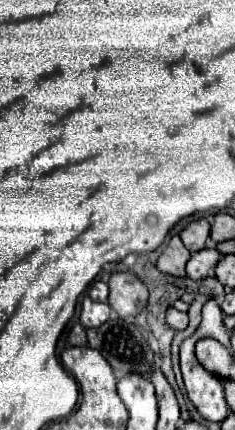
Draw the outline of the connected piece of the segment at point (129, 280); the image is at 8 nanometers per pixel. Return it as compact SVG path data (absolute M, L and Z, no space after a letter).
M114 272L110 276L108 304L120 318L138 316L146 308L148 288L132 272Z

